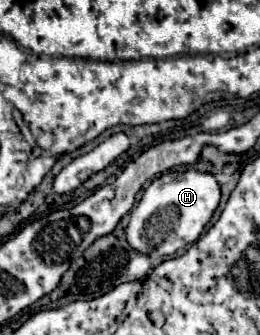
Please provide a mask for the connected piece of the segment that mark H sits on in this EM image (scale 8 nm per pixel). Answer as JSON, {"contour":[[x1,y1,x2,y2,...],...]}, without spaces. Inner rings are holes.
{"contour":[[186,170,182,174,170,172,166,178,160,176,150,182,150,186,144,190,140,202,132,210,130,224,126,228,126,238,130,246,142,254,150,254,156,246,156,250,164,256,174,254,184,244,192,244,200,238,204,226,212,218,214,210,220,202,220,184,210,172,198,172,198,170],[168,214,174,214,174,220,168,218],[160,224,160,236,156,236,156,228]]}

